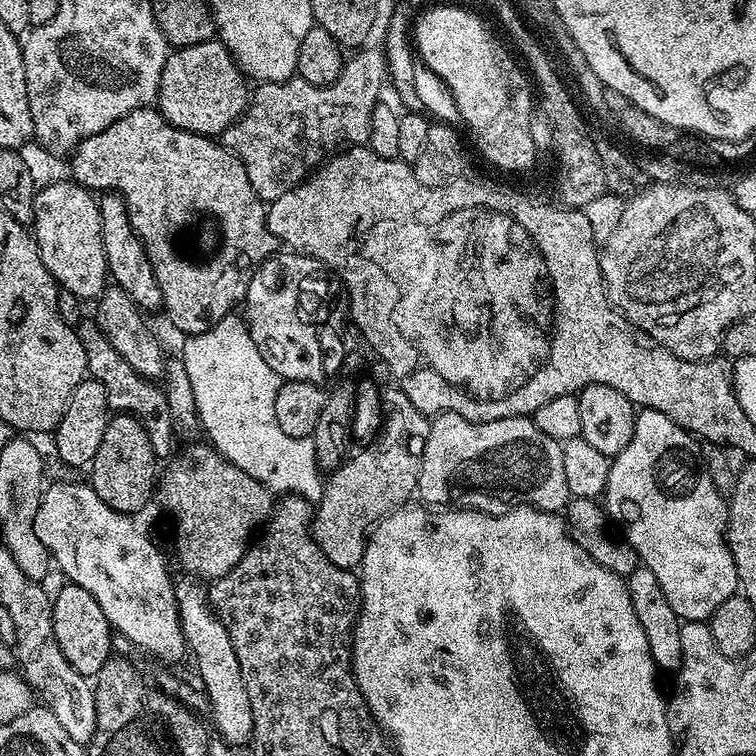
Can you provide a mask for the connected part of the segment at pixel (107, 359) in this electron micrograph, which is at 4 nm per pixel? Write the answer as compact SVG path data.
M89 318L78 324L78 335L86 350L88 376L105 387L106 398L109 399L111 411L116 414L127 414L144 423L144 429L150 434L150 442L154 446L157 457L171 457L172 447L178 444L174 426L171 424L170 406L167 405L167 394L159 383L139 376L130 362L118 354L114 345L100 331L97 321Z

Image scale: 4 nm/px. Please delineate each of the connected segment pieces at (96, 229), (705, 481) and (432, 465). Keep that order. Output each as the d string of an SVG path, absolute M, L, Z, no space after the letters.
M65 178L57 184L48 184L36 193L36 218L34 221L34 235L41 252L42 262L50 274L56 279L65 293L77 296L80 300L92 300L103 296L105 288L109 287L108 259L104 245L104 231L97 197L87 188Z
M653 408L643 409L637 415L630 446L612 460L602 503L613 521L624 520L623 535L628 545L640 555L641 565L658 578L681 621L711 621L737 595L742 584L741 572L732 557L725 497L714 486L714 478L710 478L701 441L685 428L678 427L669 416Z
M441 411L428 430L418 496L428 506L468 508L471 512L489 512L491 516L501 516L513 508L540 508L544 512L563 513L570 503L563 443L550 438L550 434L542 434L531 416L467 420L453 412Z

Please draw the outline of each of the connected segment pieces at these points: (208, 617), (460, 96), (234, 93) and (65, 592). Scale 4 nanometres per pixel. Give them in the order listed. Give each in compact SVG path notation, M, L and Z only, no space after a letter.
M195 578L183 579L175 581L180 625L187 651L196 659L196 668L204 679L202 691L206 697L207 707L212 707L212 720L227 743L233 746L251 745L256 723L252 717L250 694L242 678L242 666L238 662L234 642L230 642L226 626L208 602L208 588Z
M437 10L432 16L419 16L414 27L414 48L419 59L453 92L469 129L483 126L484 120L492 120L504 108L504 79L500 80L500 72L496 72L488 36L484 36L484 28L476 24L473 16L464 16L459 10Z
M213 38L198 46L175 49L162 70L158 111L165 120L183 132L209 138L223 137L224 131L236 123L250 101L250 84L230 50Z
M65 583L64 589L54 596L52 601L54 636L66 661L81 675L92 678L96 672L102 670L102 666L113 655L112 636L114 629L109 624L106 614L102 614L102 606L94 602L86 590L77 584Z

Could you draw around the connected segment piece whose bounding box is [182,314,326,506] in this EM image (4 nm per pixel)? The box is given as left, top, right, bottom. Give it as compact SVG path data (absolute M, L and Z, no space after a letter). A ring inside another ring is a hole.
M233 314L222 318L210 330L197 332L185 339L188 341L184 344L182 361L194 390L203 435L221 456L238 466L238 470L250 474L250 478L265 484L269 492L303 496L313 506L319 505L324 496L326 480L325 477L320 477L322 469L316 460L315 439L290 438L290 434L282 432L276 413L276 399L280 394L282 381L278 374L274 374L274 370L270 370L270 366L266 366L266 358L258 354L258 346L254 346L247 319L240 317L239 320L238 317L239 315Z

